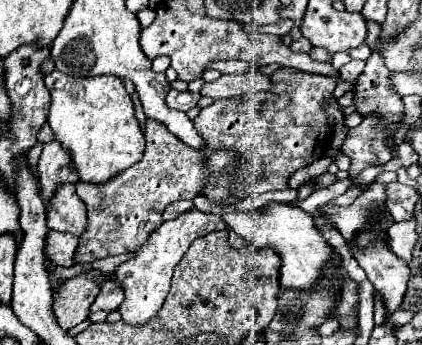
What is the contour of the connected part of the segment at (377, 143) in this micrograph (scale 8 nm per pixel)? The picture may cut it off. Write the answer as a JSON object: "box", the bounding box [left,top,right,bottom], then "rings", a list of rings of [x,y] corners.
{"box":[343,118,391,176],"rings":[[[363,118],[363,122],[355,128],[349,128],[349,136],[343,144],[343,152],[351,158],[349,176],[357,176],[369,164],[385,164],[391,160],[391,128],[373,130],[373,122],[377,118]]]}

